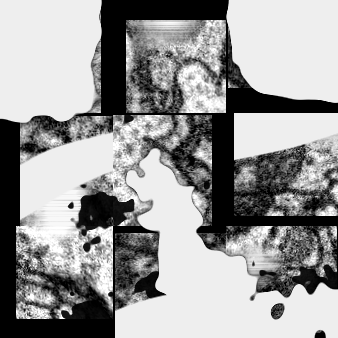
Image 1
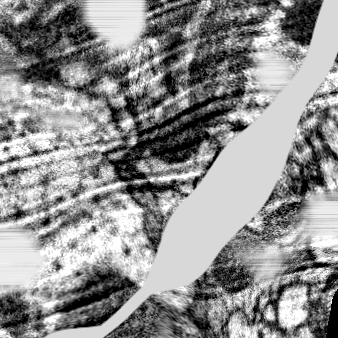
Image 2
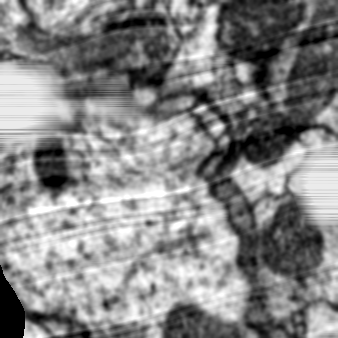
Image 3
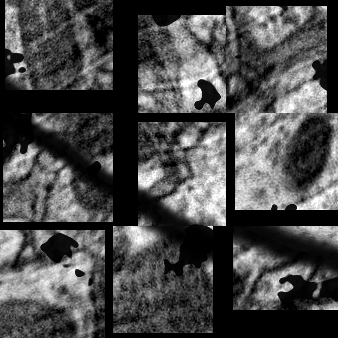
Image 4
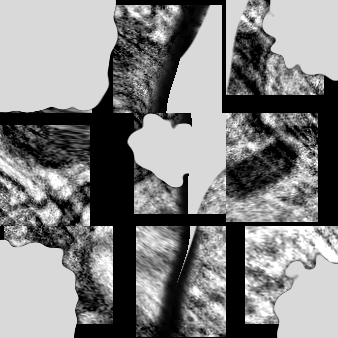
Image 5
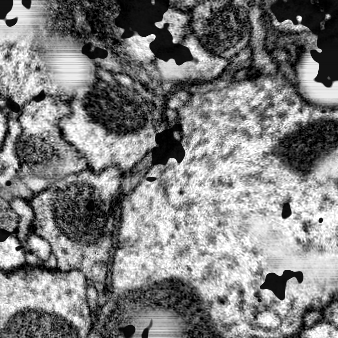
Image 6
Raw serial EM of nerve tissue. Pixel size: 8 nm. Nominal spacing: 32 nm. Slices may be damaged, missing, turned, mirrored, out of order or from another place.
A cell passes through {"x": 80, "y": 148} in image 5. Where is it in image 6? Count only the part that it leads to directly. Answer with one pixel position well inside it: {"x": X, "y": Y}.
{"x": 118, "y": 126}

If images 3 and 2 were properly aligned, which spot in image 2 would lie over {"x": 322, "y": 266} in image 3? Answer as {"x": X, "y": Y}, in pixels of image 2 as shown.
{"x": 250, "y": 283}

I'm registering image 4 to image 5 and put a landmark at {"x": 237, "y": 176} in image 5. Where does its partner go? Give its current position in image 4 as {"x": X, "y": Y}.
{"x": 288, "y": 168}

